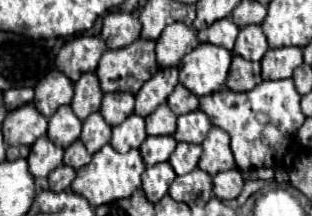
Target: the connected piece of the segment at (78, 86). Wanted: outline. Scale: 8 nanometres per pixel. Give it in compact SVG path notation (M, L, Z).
M84 73L76 83L74 83L74 99L72 99L72 109L78 119L86 119L90 113L100 109L102 103L102 89L100 81L94 73Z

